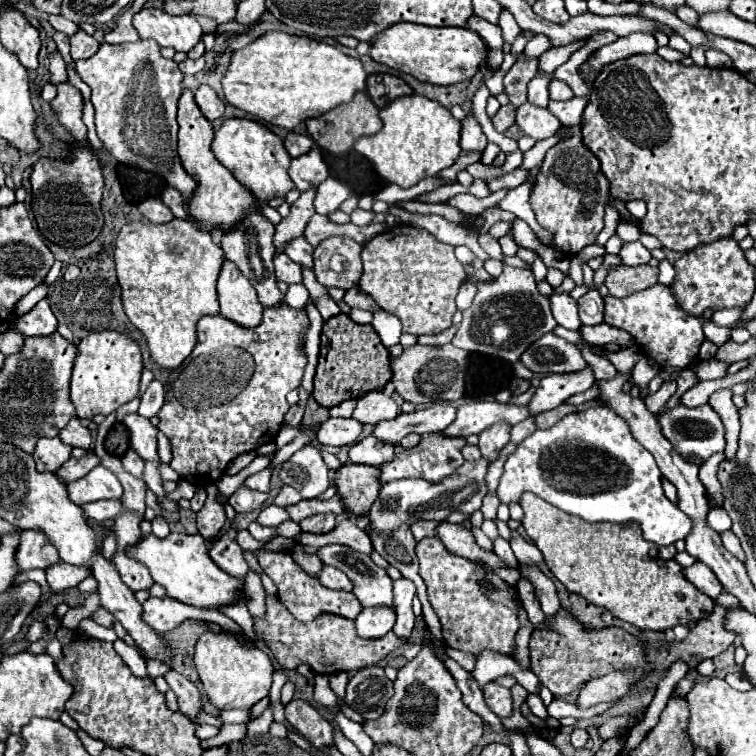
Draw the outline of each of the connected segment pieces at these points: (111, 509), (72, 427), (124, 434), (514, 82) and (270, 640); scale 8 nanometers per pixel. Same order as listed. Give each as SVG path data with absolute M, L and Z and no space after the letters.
M97 500L91 504L83 504L83 510L87 512L85 516L89 520L103 522L103 520L115 520L123 512L123 504L121 500Z
M73 416L69 420L69 424L59 432L59 440L63 440L65 444L69 446L79 446L79 448L89 448L91 444L91 436L89 436L89 430L79 422L77 416Z
M121 422L113 424L113 428L107 432L105 450L117 458L121 458L129 450L129 432Z
M521 52L517 62L511 66L511 70L503 78L505 94L509 96L511 106L519 108L527 102L527 84L531 82L531 76L535 72L537 72L537 58L527 58Z
M267 594L265 608L267 610L263 618L253 618L255 634L273 652L281 668L297 668L299 664L307 664L315 674L325 676L341 670L359 670L363 666L379 664L387 654L409 642L395 632L387 632L387 636L381 636L379 640L361 640L359 636L355 636L355 620L347 620L343 616L323 614L303 624L299 620L293 620L293 616L279 602L279 596Z

